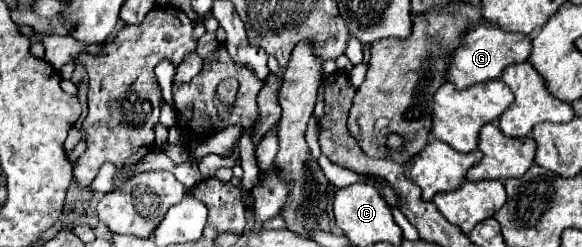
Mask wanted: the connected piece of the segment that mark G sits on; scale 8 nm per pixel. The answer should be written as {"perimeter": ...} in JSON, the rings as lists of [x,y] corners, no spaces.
{"perimeter":[[[484,21],[476,25],[470,33],[466,33],[460,49],[454,51],[448,69],[448,81],[454,83],[456,89],[466,89],[476,83],[498,79],[508,65],[526,61],[530,57],[530,51],[532,51],[532,39],[528,35],[504,31],[502,27]]]}

